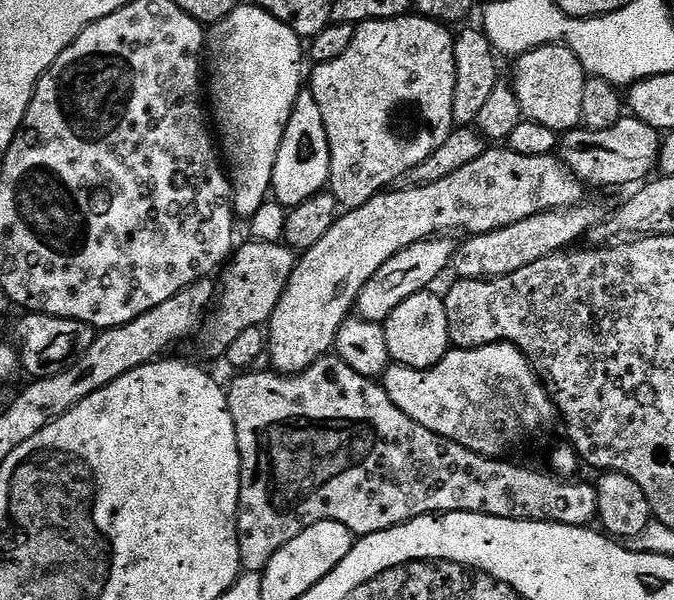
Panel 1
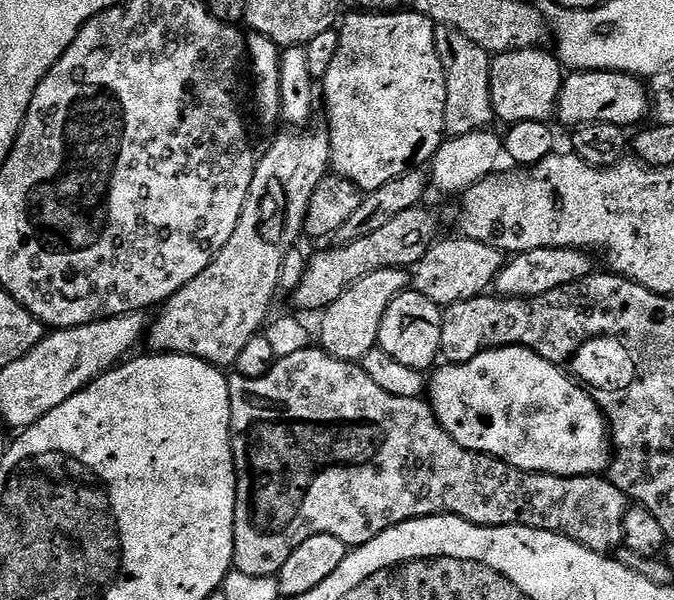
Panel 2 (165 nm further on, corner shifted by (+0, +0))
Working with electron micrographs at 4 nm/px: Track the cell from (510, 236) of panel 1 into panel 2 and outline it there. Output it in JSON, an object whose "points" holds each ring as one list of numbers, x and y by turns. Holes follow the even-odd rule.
{"points":[[437,239,430,250,415,264,410,272,410,284,415,291,421,292,430,302,447,306,485,295,495,285,496,275,506,263,505,253,493,244,483,244,477,240]]}

